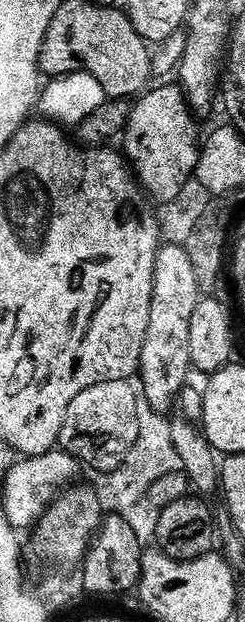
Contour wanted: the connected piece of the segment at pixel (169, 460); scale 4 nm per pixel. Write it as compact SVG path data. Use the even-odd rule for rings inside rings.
M142 395L137 403L137 420L139 421L137 441L129 451L124 464L109 474L98 472L92 474L90 484L95 494L95 501L102 512L111 512L127 521L141 525L145 519L144 513L139 511L133 516L131 508L137 506L139 501L146 500L150 487L158 477L180 471L182 466L180 456L172 443L170 420L164 414L157 412Z

